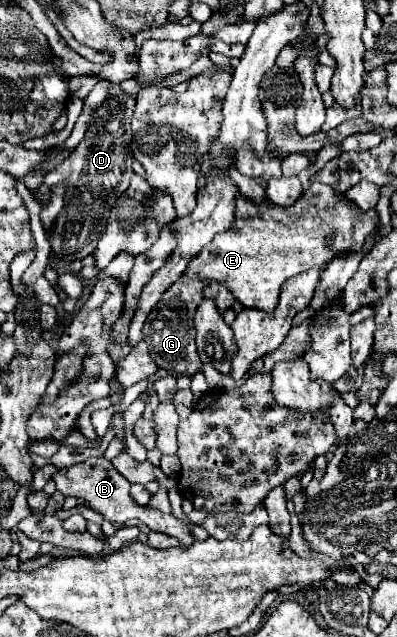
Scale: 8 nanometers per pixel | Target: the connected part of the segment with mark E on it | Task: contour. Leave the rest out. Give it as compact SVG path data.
M314 181L310 189L288 209L256 207L240 195L236 199L236 219L226 233L216 235L188 263L186 275L200 281L220 281L244 305L264 313L274 311L284 279L312 267L326 267L336 257L362 251L368 237L380 235L378 211L360 211L356 203L336 193L330 185Z

